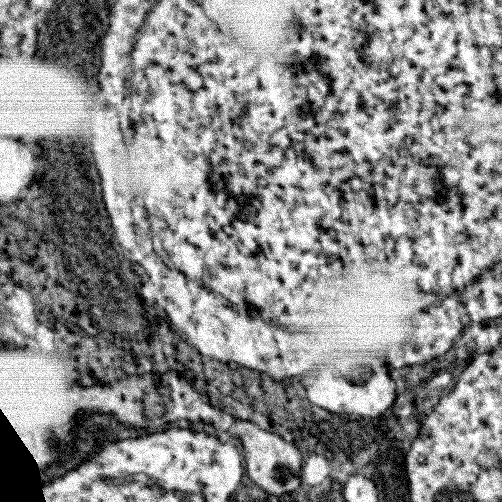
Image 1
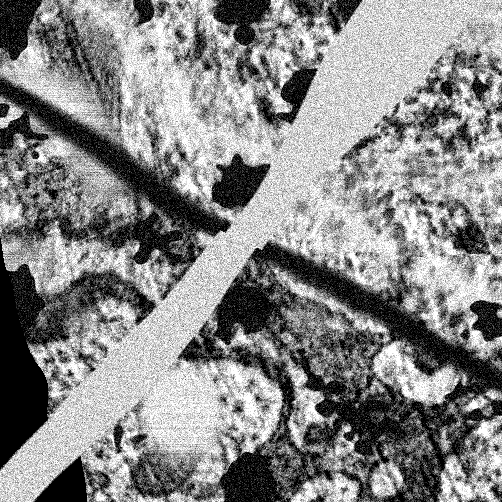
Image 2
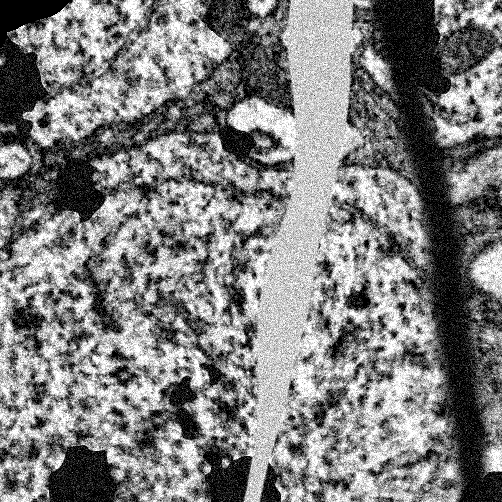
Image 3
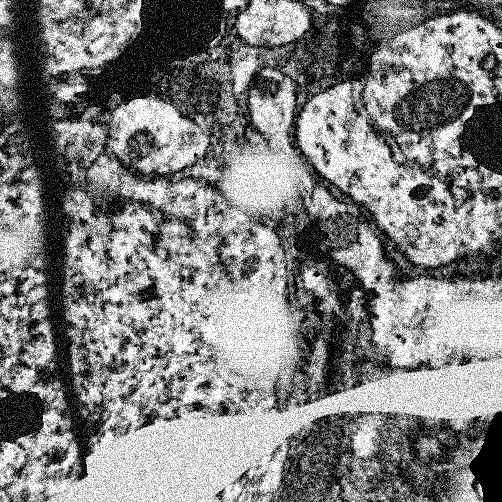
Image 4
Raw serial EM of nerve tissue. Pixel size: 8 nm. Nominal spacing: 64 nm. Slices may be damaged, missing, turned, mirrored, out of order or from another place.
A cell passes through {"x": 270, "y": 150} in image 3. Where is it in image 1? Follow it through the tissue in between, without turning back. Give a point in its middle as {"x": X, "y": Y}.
{"x": 352, "y": 384}

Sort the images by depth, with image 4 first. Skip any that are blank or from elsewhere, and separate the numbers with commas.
4, 2, 1, 3

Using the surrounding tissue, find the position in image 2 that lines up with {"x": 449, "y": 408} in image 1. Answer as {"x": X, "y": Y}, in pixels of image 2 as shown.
{"x": 501, "y": 421}

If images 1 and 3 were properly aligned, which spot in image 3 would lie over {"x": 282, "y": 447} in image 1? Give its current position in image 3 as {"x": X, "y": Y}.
{"x": 374, "y": 73}

